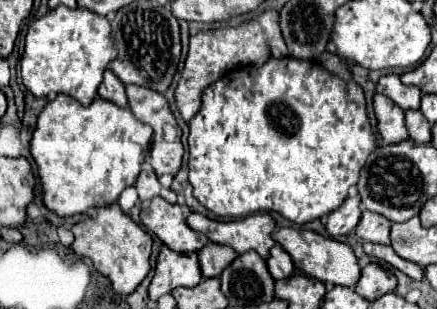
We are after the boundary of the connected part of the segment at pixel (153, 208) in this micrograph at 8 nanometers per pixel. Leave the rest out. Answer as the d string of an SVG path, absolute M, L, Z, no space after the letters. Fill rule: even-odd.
M152 198L150 202L144 202L140 212L140 222L156 234L168 248L190 254L198 252L208 244L208 238L200 232L194 232L186 224L190 208L180 204L170 204L164 198Z

